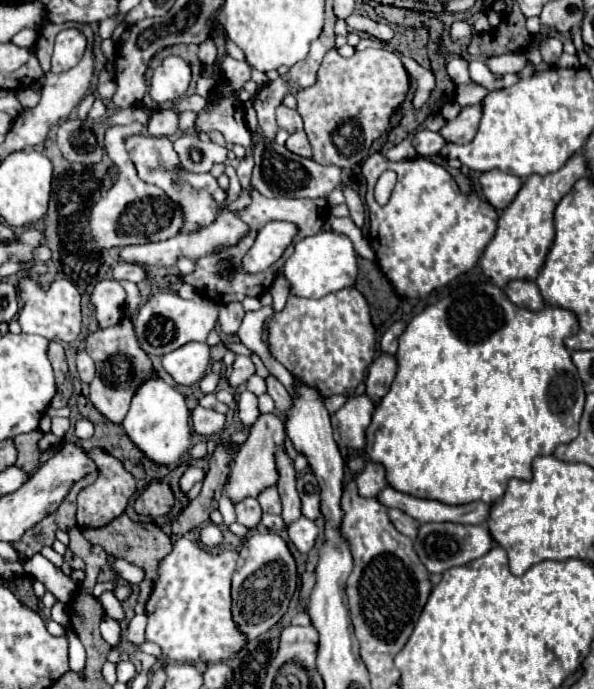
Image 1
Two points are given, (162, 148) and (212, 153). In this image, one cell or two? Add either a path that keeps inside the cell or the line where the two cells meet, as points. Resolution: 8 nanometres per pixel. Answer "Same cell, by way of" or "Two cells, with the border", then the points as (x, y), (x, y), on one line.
Two cells, with the border (173, 138), (174, 149), (177, 153), (177, 156), (179, 157), (181, 170), (188, 173), (193, 173), (194, 175), (201, 177)

